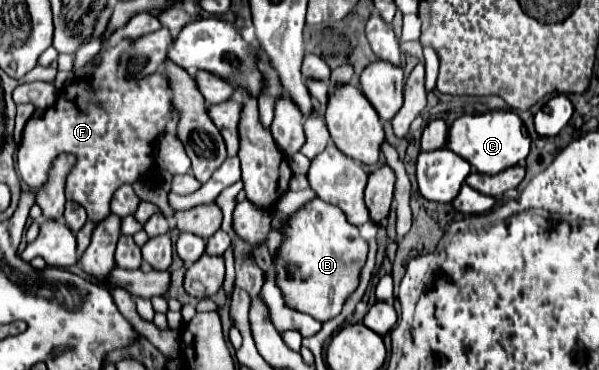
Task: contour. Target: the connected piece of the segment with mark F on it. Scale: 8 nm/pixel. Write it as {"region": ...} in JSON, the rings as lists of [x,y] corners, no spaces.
{"region":[[[123,40],[117,48],[109,50],[93,78],[67,86],[41,118],[33,116],[23,130],[17,150],[19,178],[33,190],[47,180],[53,158],[61,152],[75,154],[77,164],[67,176],[65,186],[67,200],[79,202],[93,222],[103,220],[111,212],[109,202],[119,186],[133,184],[139,176],[153,176],[153,140],[173,120],[171,92],[161,72],[143,80],[125,80],[117,72],[117,56],[129,44],[131,40]]]}

